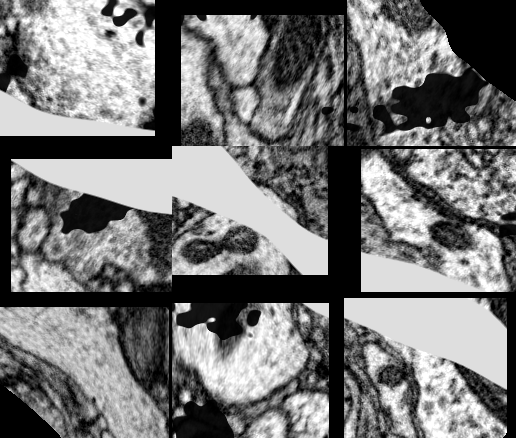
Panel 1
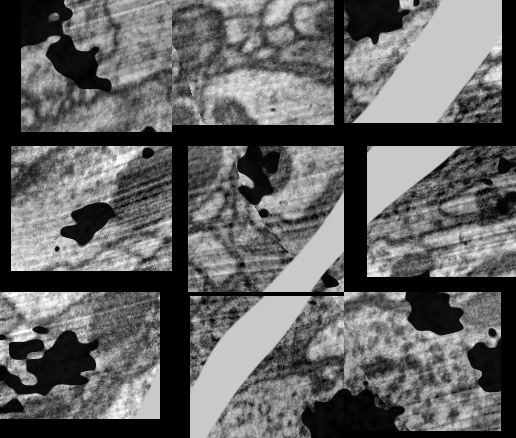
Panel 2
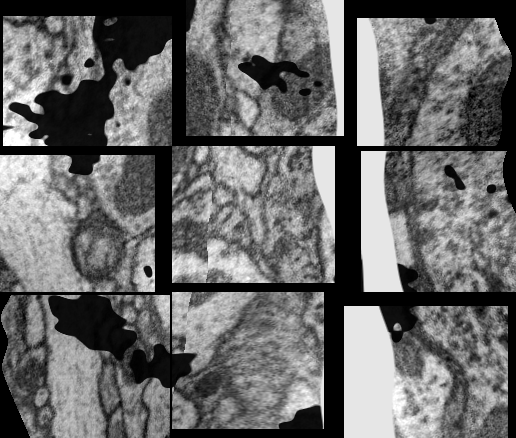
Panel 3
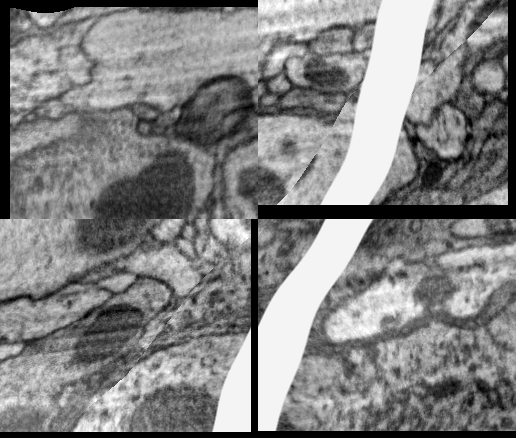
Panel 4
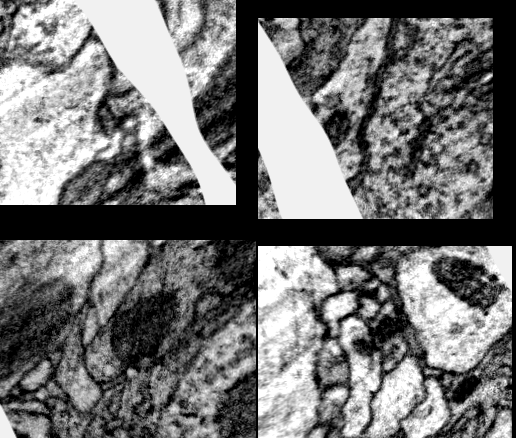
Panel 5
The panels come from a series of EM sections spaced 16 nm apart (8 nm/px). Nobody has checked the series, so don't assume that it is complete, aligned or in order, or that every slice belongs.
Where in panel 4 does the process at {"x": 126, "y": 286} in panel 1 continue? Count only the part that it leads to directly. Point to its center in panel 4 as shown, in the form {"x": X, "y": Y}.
{"x": 168, "y": 120}

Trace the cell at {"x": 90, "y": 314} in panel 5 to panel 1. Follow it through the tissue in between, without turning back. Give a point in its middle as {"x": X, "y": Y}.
{"x": 247, "y": 104}

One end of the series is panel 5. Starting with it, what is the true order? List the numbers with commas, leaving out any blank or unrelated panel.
5, 2, 4, 3, 1

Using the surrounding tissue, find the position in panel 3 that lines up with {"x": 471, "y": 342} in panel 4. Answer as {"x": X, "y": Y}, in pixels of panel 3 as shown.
{"x": 468, "y": 355}

